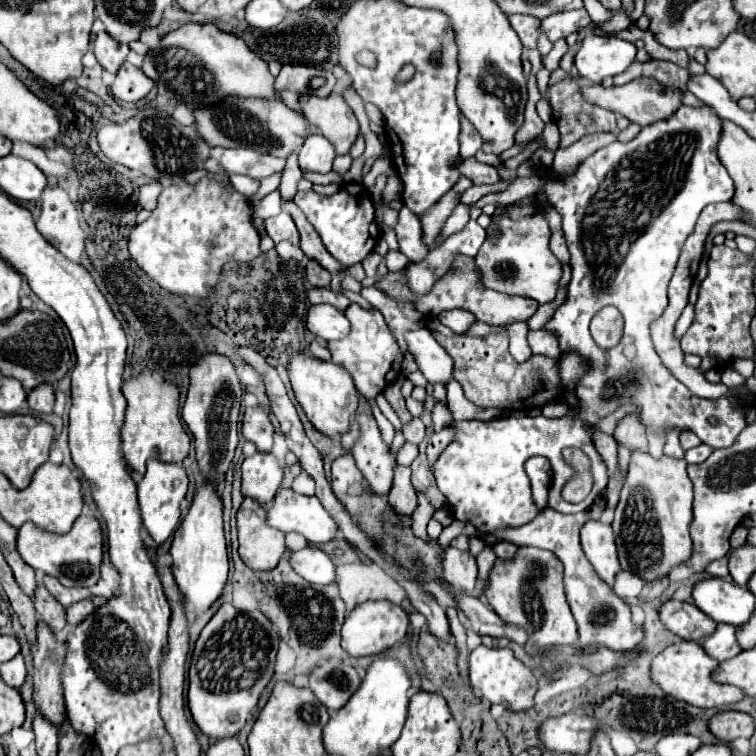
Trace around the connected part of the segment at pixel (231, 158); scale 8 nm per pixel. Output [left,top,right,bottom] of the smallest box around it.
[221,148,285,178]

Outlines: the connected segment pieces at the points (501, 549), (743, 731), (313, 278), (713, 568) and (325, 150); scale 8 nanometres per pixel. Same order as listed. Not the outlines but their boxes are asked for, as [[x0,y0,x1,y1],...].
[[493,542,517,558],[709,712,755,744],[307,260,331,288],[705,558,729,578],[299,132,335,174]]

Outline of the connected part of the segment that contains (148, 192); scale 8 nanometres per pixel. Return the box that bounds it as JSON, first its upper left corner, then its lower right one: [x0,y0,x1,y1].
[139,182,161,211]

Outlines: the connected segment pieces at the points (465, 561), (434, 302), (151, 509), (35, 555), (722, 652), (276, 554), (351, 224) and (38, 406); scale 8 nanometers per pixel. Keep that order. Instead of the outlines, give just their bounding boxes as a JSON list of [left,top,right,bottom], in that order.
[[443,548,477,594],[377,256,537,324],[137,460,187,544],[17,516,103,586],[703,624,741,662],[237,498,287,570],[293,182,377,266],[27,384,55,416]]

